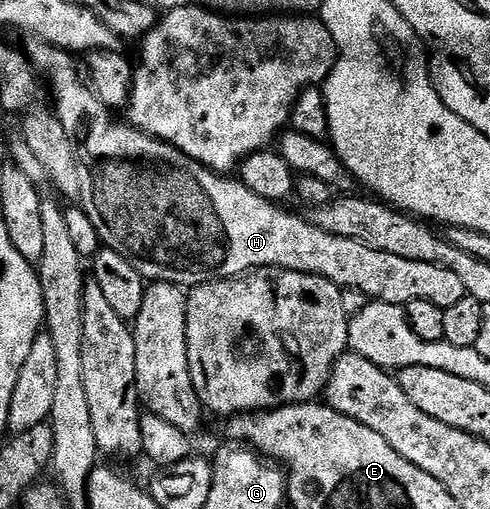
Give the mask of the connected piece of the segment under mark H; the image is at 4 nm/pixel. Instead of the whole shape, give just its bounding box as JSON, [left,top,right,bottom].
[25,39,467,309]

